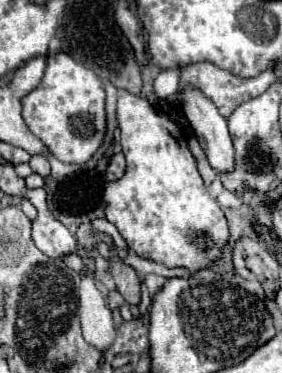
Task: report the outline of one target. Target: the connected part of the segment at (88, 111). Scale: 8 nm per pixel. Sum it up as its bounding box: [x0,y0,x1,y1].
[21,49,107,165]

